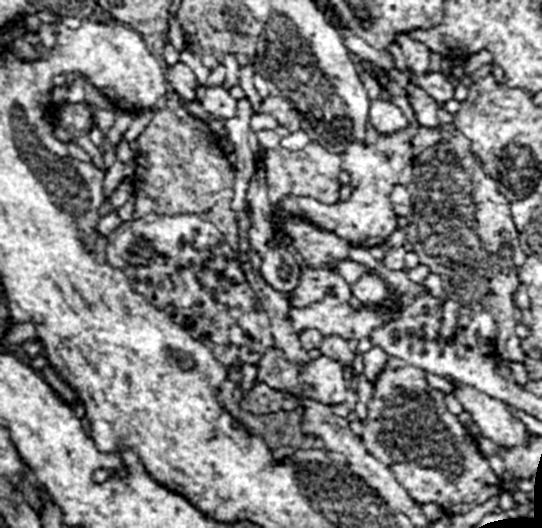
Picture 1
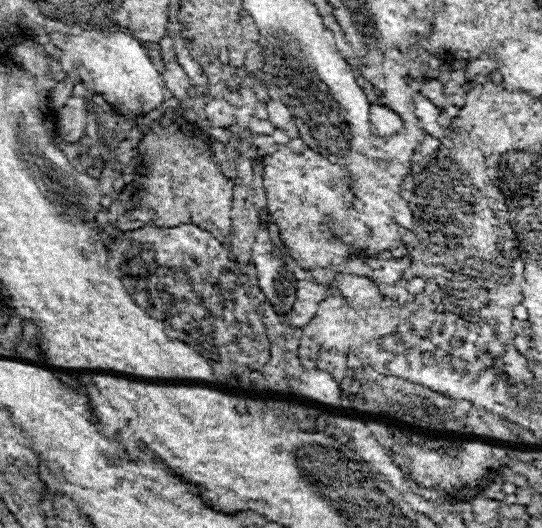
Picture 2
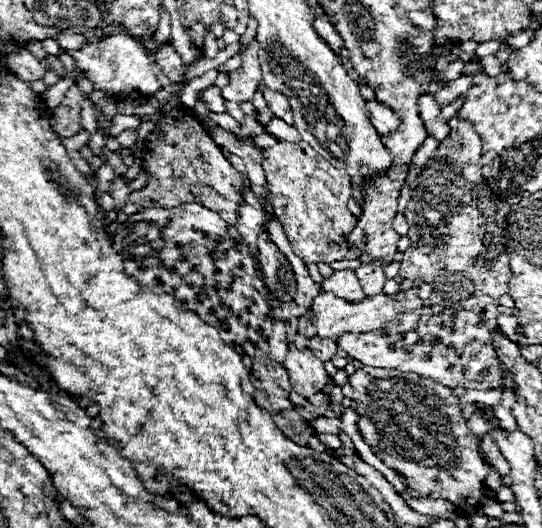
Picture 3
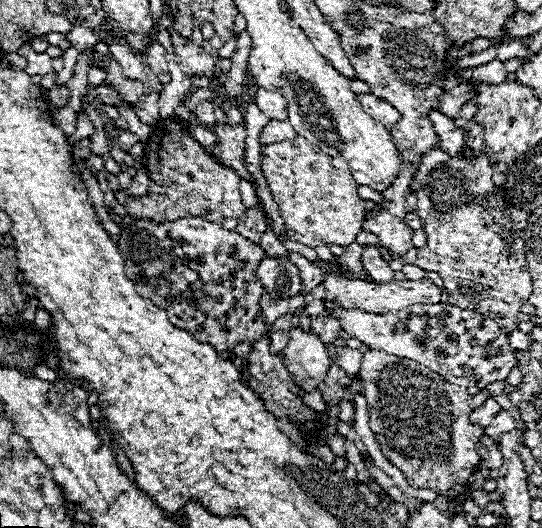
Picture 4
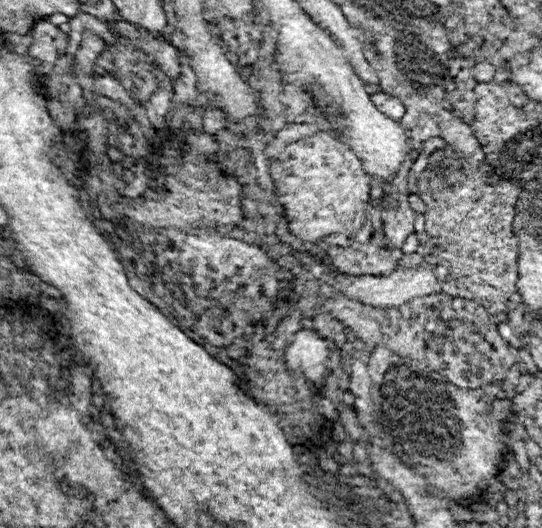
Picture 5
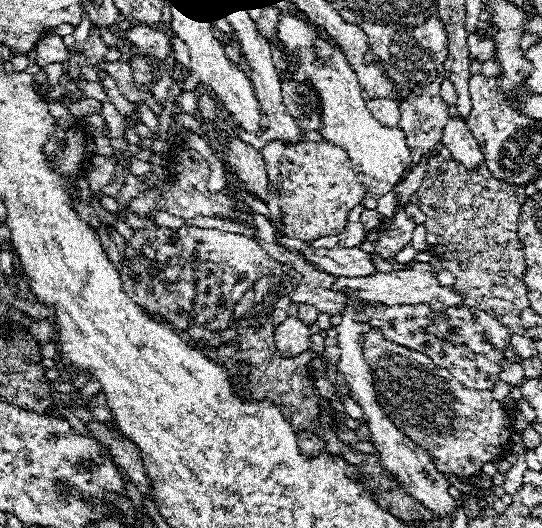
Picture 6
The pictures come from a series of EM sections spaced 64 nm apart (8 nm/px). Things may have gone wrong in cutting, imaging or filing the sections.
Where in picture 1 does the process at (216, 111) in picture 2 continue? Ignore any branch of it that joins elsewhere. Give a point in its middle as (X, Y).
(218, 100)

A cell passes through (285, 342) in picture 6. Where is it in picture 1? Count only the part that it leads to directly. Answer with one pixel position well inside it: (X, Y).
(325, 381)

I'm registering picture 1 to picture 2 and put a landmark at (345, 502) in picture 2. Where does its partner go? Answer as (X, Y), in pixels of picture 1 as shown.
(343, 515)

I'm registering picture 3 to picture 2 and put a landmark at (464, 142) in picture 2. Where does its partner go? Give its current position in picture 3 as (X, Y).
(462, 140)

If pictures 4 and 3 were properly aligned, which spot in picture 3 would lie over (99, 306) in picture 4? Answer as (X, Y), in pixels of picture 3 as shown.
(93, 311)

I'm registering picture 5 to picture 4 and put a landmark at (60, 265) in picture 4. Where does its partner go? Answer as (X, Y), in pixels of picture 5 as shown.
(57, 256)

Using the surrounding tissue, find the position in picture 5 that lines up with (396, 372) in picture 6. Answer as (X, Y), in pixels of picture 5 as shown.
(400, 384)

